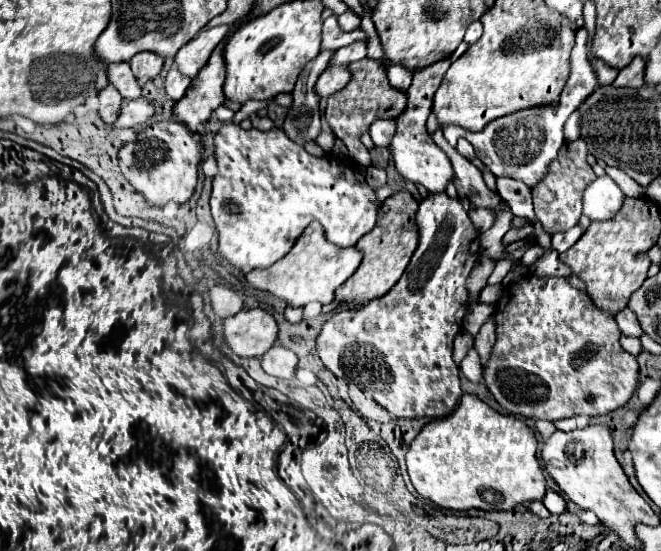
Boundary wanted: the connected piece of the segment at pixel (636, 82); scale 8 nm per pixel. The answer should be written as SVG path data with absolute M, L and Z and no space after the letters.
M634 60L626 68L618 72L618 78L614 80L614 86L626 86L626 88L642 88L644 82L644 60Z

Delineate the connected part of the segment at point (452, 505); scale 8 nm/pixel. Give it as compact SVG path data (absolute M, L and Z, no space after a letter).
M464 394L450 416L432 420L420 430L408 448L406 466L416 492L444 510L510 510L524 502L542 500L546 494L546 478L536 450L538 444L534 432L524 422L506 414L498 414L480 398Z

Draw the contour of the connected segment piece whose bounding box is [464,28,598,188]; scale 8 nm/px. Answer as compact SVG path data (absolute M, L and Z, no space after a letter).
M578 28L576 44L570 54L572 72L570 72L556 104L552 104L552 106L544 104L540 108L518 110L518 112L512 112L512 114L492 120L480 132L464 132L464 138L474 146L476 156L488 166L488 170L494 176L508 176L508 178L520 180L528 188L534 188L534 184L538 184L546 178L550 162L556 158L560 146L564 144L564 132L562 132L564 122L598 84L594 68L590 66L590 60L586 54L586 38L588 38L588 32L584 28Z

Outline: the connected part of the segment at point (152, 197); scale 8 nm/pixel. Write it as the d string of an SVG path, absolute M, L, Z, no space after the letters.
M174 122L172 126L154 124L142 130L142 138L128 142L120 148L120 172L128 180L128 184L140 192L152 206L164 208L168 202L184 204L190 200L196 180L198 180L198 164L200 164L202 144L192 140L192 132L184 126Z

